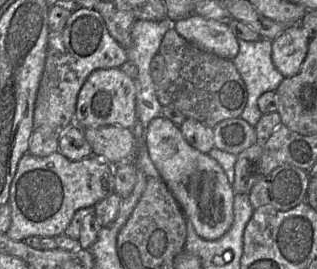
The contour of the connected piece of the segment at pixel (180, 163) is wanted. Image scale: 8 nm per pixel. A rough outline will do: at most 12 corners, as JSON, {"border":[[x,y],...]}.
{"border":[[162,116],[151,160],[196,233],[222,237],[235,192],[220,164]]}

